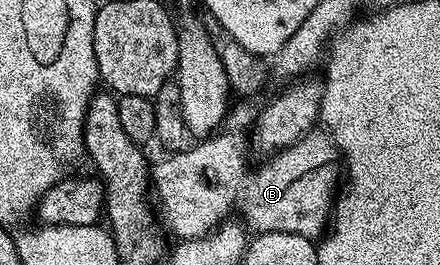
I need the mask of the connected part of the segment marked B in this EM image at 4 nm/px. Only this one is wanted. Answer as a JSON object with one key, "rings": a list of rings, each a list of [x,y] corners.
{"rings":[[[237,133],[202,138],[185,150],[166,154],[166,159],[154,162],[151,191],[168,234],[177,235],[178,240],[204,239],[238,207],[250,232],[299,233],[299,237],[320,240],[331,223],[343,167],[332,138],[317,134],[305,135],[295,145],[266,158],[269,160],[250,175],[245,175],[245,143]]]}

